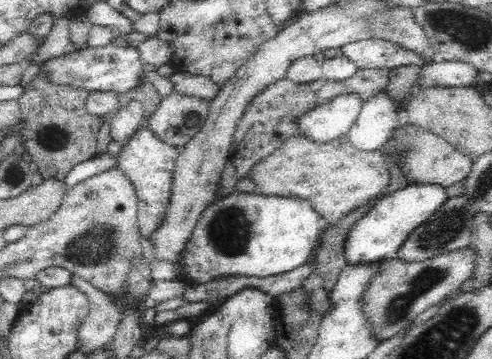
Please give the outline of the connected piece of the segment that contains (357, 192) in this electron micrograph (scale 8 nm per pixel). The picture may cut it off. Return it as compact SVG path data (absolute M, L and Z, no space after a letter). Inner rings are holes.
M299 134L250 168L255 192L264 196L294 196L310 200L314 210L334 225L353 210L365 205L390 182L390 169L382 150L358 150L347 135L328 144L316 144Z

